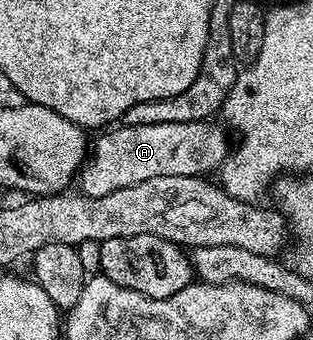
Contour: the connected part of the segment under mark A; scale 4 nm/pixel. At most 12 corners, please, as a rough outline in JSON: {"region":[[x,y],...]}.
{"region":[[208,120],[116,125],[77,175],[96,198],[153,176],[210,175],[229,153]]}

